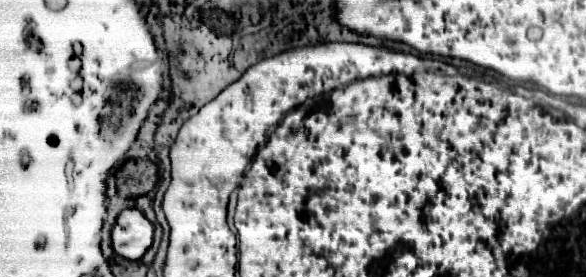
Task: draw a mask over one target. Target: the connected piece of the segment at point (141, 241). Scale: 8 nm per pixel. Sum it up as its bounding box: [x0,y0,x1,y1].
[112,209,154,259]

